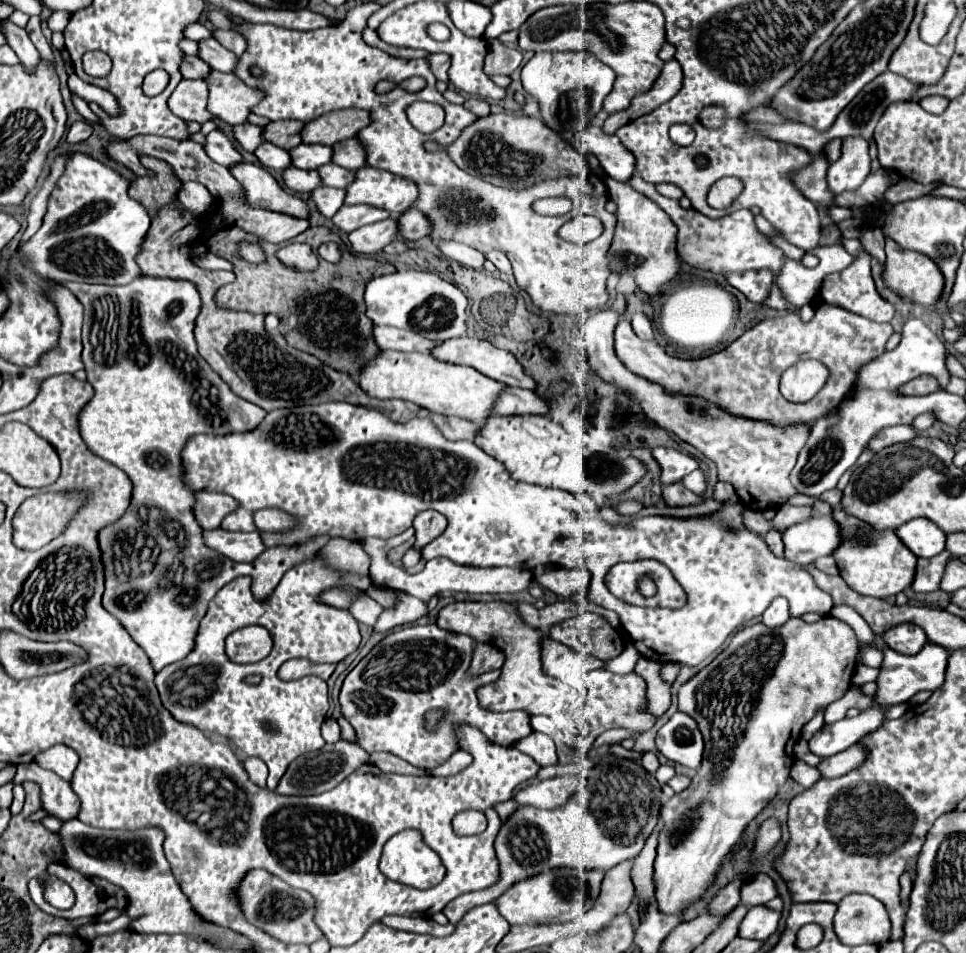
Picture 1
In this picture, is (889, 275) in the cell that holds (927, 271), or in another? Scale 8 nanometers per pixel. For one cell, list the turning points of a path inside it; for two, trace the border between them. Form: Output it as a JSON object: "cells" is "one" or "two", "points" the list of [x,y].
{"cells":"one","points":[[908,276]]}

